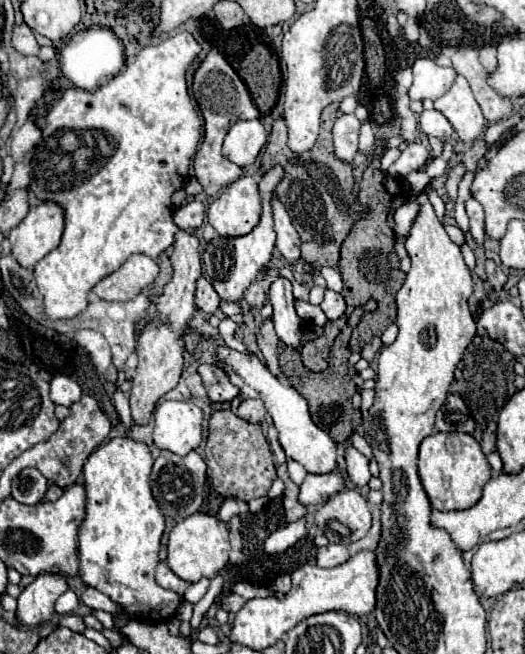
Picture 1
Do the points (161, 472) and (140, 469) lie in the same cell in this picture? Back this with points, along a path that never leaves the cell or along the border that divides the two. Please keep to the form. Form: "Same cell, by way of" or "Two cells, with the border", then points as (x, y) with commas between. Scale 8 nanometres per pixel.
Two cells, with the border (155, 458), (152, 472), (150, 473), (150, 487), (152, 495), (162, 515), (165, 515), (165, 517)

